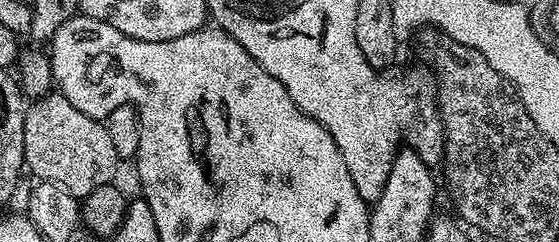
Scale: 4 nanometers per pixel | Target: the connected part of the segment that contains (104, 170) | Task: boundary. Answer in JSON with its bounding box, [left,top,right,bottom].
[24,93,120,197]

